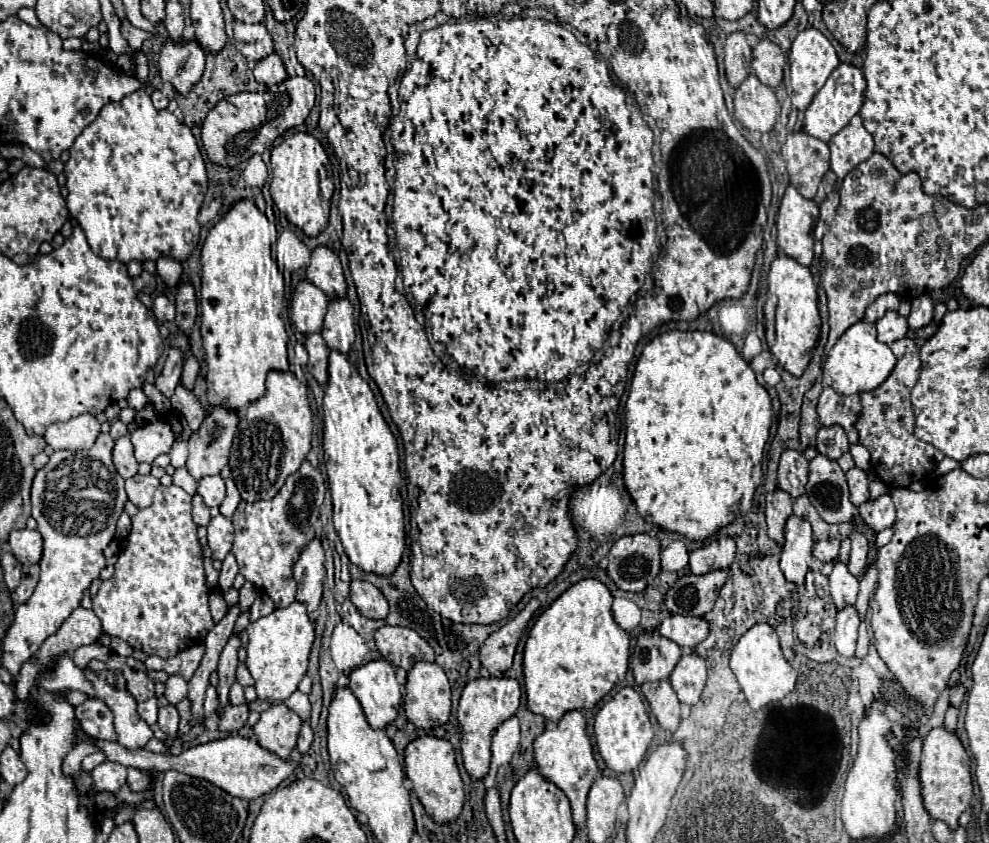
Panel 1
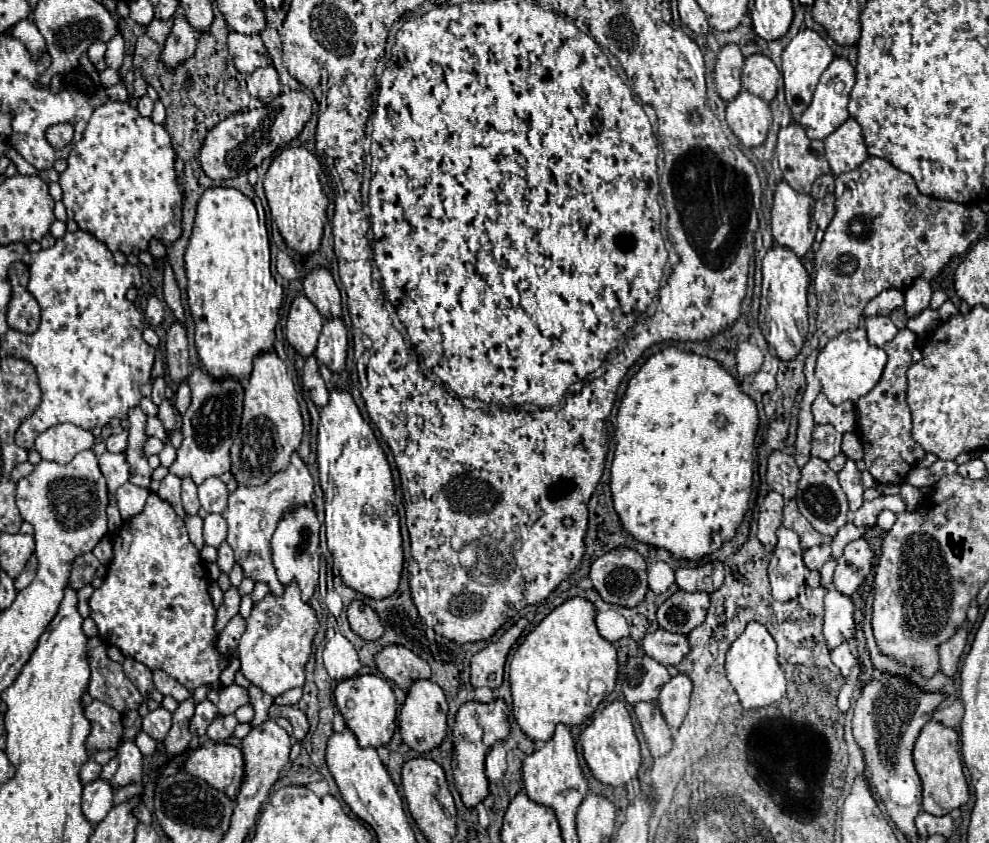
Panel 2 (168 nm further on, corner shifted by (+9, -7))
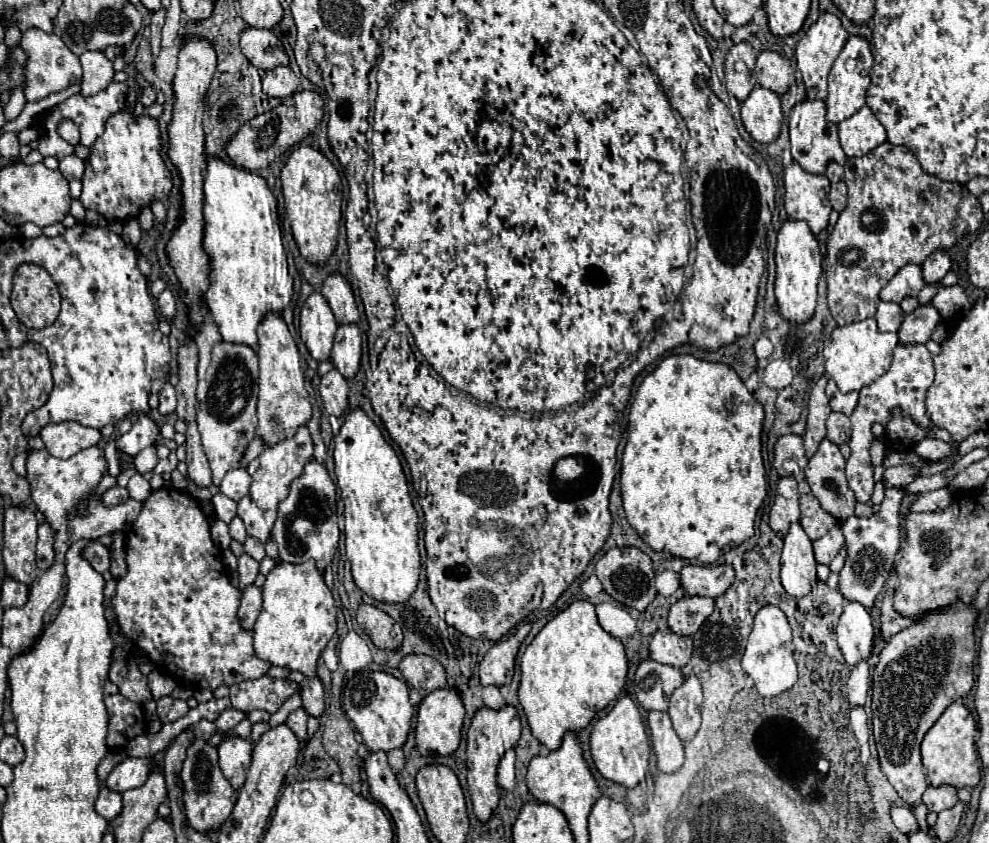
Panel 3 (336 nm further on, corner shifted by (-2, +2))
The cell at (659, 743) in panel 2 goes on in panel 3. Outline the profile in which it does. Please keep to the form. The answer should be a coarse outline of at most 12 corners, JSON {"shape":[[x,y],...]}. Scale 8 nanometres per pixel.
{"shape":[[650,711],[648,725],[658,769],[676,771],[684,745],[666,711]]}

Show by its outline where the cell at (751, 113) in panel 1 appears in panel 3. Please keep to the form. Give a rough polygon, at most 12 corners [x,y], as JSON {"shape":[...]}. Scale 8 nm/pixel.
{"shape":[[756,85],[742,103],[742,122],[758,143],[782,125],[780,99]]}

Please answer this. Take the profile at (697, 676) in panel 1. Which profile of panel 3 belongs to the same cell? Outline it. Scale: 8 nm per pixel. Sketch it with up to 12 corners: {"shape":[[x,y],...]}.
{"shape":[[696,675],[672,693],[668,715],[682,741],[700,727]]}

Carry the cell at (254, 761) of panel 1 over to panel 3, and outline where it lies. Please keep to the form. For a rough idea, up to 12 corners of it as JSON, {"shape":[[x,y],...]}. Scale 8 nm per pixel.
{"shape":[[230,735],[218,745],[218,765],[234,789],[246,781],[252,743]]}

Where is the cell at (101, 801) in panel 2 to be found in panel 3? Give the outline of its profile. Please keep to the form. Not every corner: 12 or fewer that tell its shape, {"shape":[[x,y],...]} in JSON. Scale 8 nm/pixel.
{"shape":[[102,785],[96,811],[112,821],[122,809],[122,795]]}

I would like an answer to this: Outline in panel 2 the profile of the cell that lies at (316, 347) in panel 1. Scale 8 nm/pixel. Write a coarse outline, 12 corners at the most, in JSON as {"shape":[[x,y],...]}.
{"shape":[[305,360],[303,386],[317,408],[329,402],[329,390],[317,360]]}

